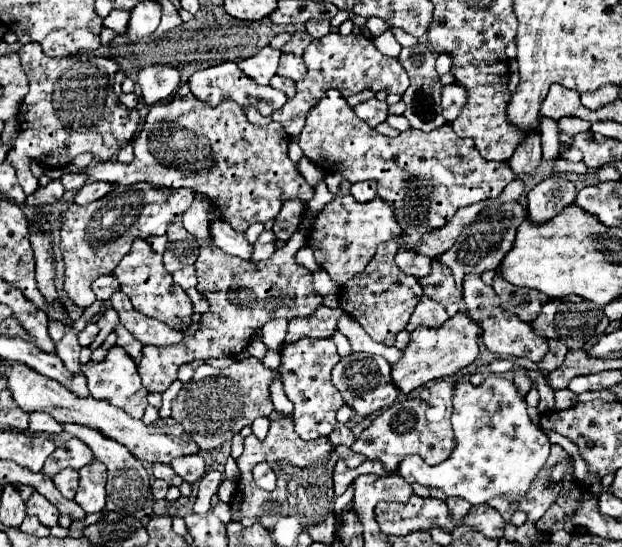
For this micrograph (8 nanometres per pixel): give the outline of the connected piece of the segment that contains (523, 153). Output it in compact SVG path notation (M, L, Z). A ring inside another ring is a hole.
M529 136L521 146L515 148L515 154L507 162L515 174L531 174L541 162L541 138Z

